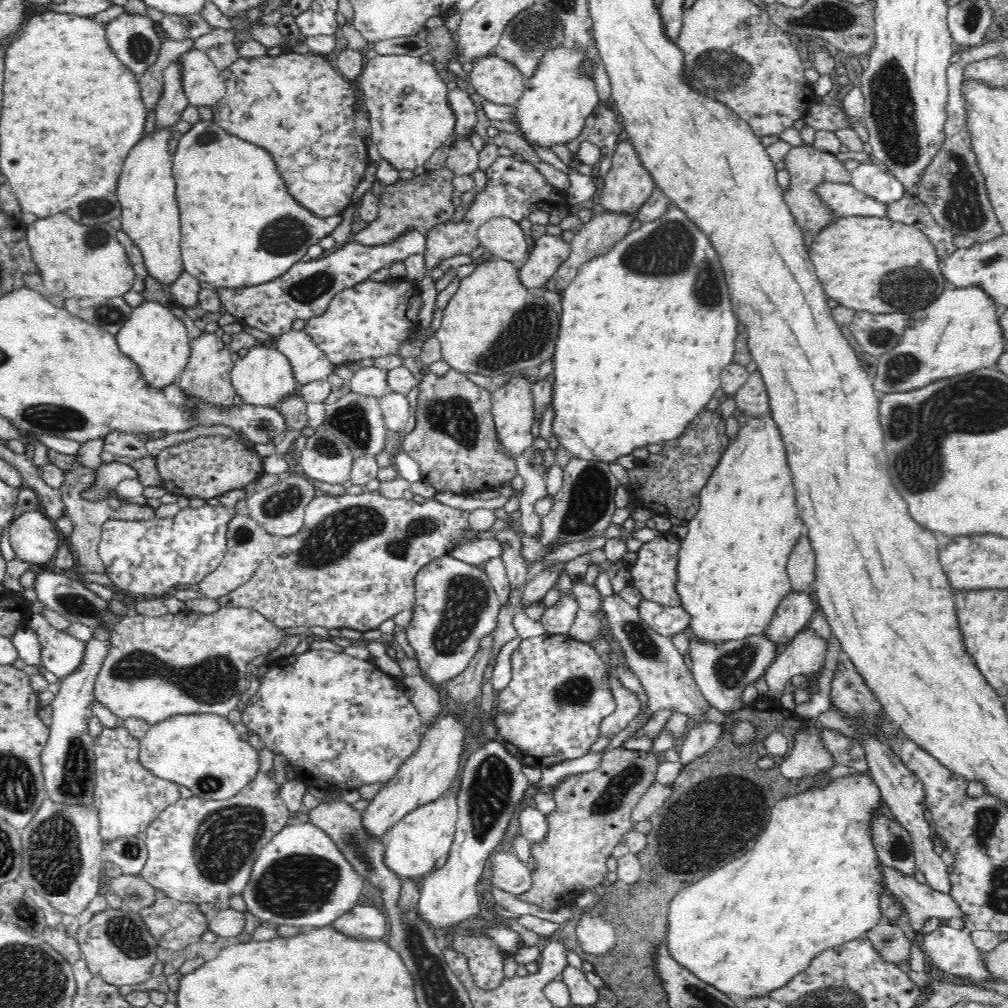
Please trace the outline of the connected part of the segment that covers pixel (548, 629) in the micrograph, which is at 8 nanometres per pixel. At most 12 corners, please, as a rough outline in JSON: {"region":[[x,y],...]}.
{"region":[[570,592],[544,609],[545,632],[568,634],[577,612]]}

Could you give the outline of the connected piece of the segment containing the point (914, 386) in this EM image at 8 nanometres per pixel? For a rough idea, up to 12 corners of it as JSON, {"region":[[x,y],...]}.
{"region":[[946,288],[878,357],[879,396],[993,368],[1006,346],[979,288]]}

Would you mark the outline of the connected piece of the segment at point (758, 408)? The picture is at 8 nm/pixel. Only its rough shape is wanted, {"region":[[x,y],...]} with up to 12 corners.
{"region":[[754,371],[732,396],[749,418],[769,413],[768,395]]}

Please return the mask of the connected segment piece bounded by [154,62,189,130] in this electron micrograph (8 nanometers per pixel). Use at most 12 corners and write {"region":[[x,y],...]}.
{"region":[[177,62],[163,70],[163,93],[154,110],[155,130],[181,121],[189,105]]}

